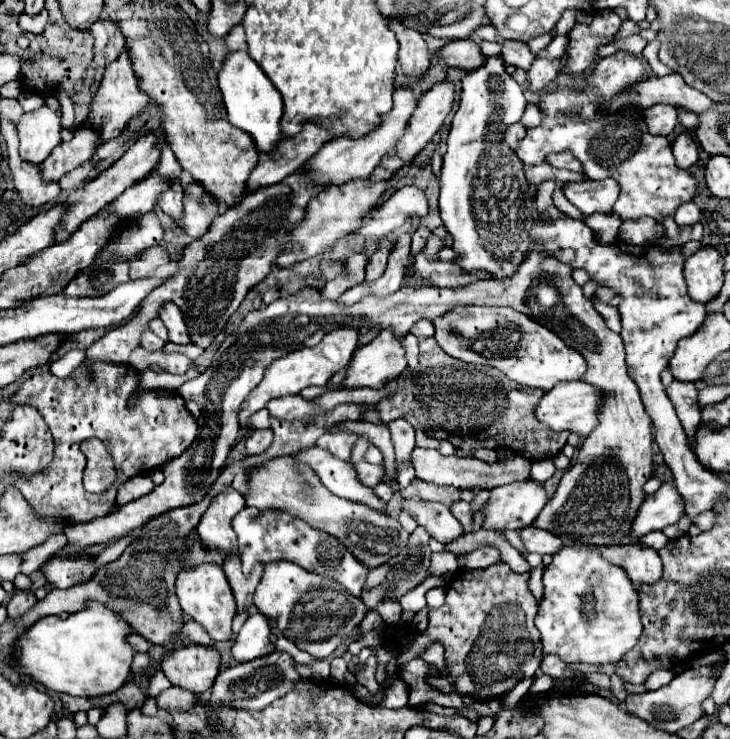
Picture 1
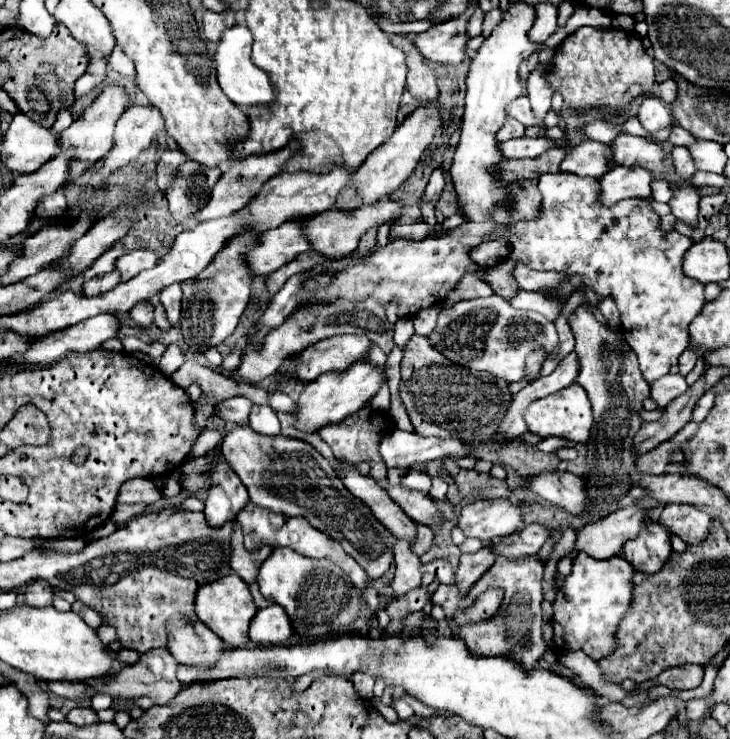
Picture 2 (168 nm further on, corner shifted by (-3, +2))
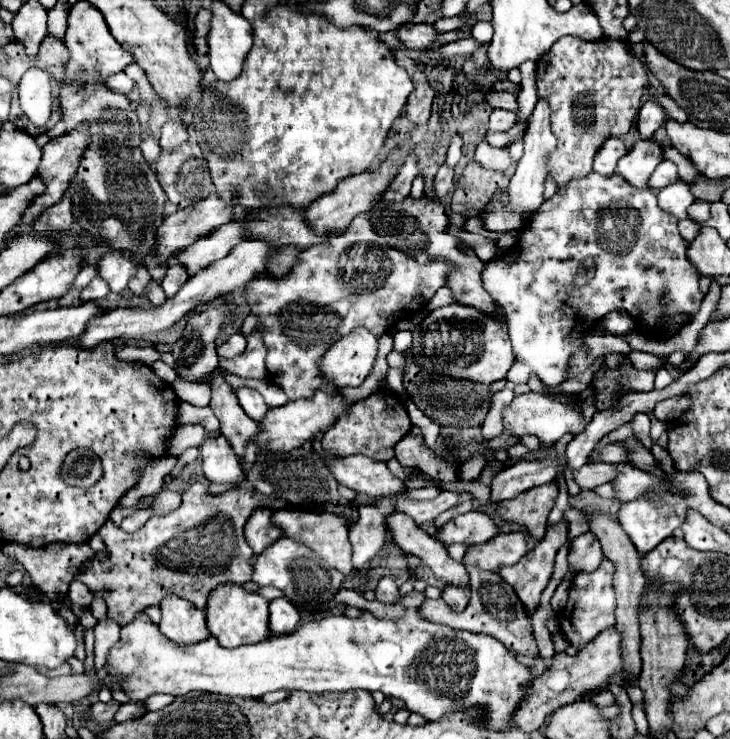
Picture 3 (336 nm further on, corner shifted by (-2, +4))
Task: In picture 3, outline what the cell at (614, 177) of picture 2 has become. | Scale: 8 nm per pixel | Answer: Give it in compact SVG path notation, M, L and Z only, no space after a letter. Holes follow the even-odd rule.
M639 140L635 148L619 160L617 174L627 178L635 188L647 188L647 180L659 162L663 162L663 146L657 140Z

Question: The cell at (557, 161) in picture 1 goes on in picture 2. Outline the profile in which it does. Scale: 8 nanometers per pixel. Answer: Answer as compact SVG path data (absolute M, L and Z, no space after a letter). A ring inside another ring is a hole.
M586 140L566 152L566 158L562 160L560 168L562 168L562 172L600 178L608 172L610 158L612 158L612 152L606 144Z

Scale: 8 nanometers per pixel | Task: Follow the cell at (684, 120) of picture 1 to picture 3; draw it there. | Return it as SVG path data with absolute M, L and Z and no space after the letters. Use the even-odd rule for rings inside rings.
M565 36L537 60L537 98L549 104L551 130L557 136L557 148L547 166L557 188L593 170L593 158L603 140L629 132L647 84L645 64L617 40L585 42Z

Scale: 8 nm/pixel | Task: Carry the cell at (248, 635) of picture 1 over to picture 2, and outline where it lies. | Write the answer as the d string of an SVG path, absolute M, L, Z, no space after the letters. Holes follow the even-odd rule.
M272 604L256 612L248 628L250 640L258 646L282 646L292 636L290 620L282 606Z

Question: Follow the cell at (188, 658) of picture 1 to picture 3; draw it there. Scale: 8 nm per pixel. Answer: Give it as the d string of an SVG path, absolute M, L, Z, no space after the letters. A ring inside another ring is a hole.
M167 596L167 600L163 600L159 608L159 630L169 640L185 646L207 640L211 636L205 622L205 612L195 608L195 604L191 604L189 600L183 600L181 596Z

